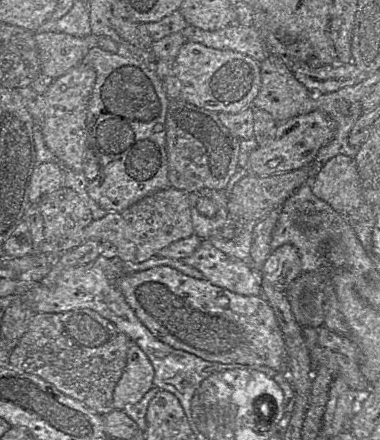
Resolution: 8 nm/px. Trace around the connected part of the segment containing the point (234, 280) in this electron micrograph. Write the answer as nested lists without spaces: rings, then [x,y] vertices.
[[[208,238],[200,240],[197,249],[181,259],[183,264],[199,270],[215,286],[245,296],[262,295],[261,276],[250,261],[225,255]]]

